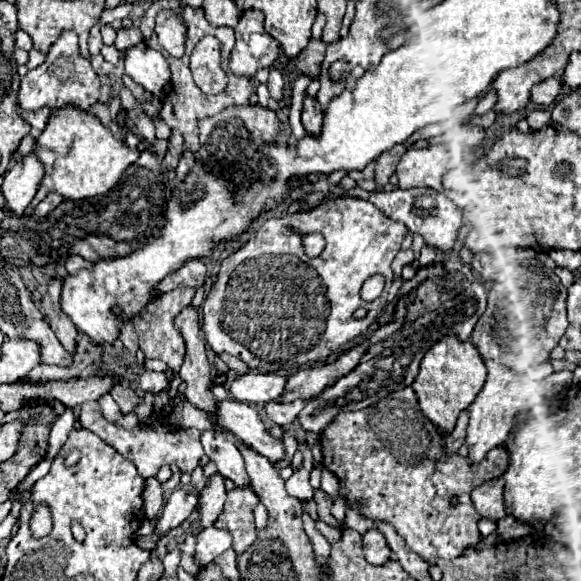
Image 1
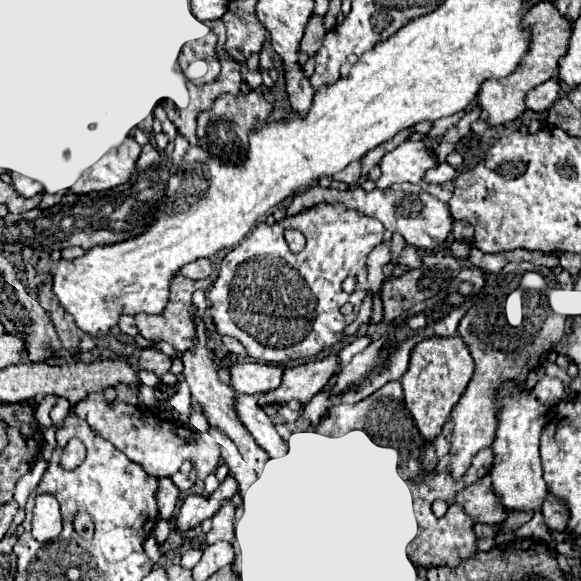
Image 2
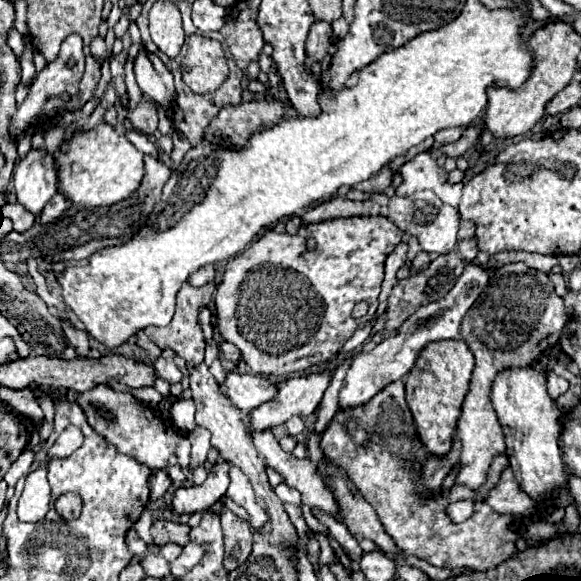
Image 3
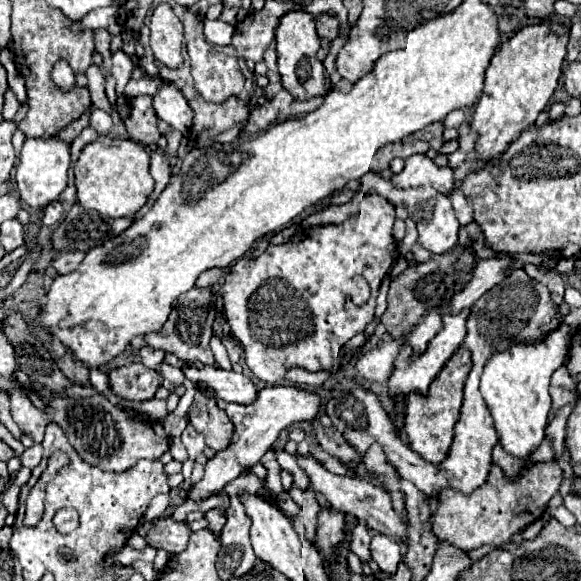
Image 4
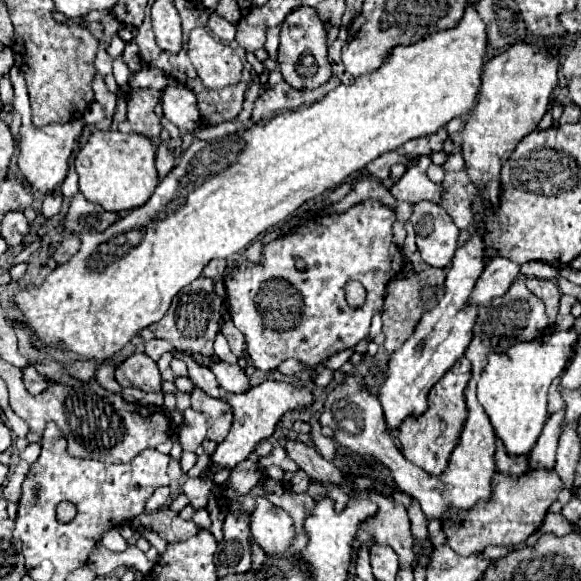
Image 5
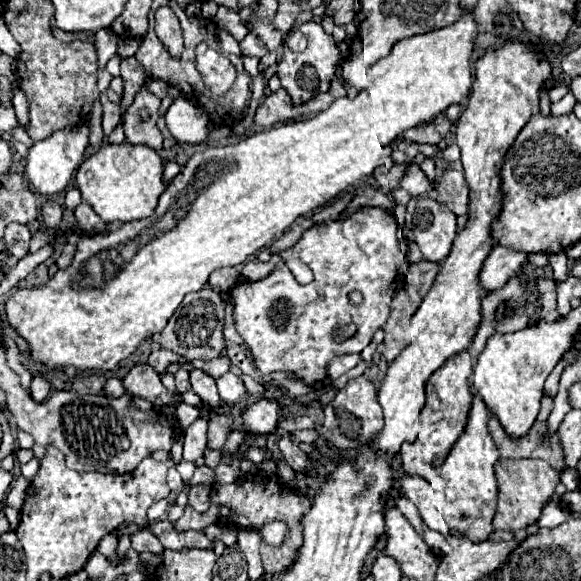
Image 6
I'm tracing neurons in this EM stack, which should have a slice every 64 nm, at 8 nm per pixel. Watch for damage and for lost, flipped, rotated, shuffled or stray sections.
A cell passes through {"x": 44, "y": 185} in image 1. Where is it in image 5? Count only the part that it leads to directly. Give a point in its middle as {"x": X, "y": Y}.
{"x": 117, "y": 169}

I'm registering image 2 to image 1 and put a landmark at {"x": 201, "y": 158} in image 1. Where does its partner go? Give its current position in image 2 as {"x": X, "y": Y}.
{"x": 196, "y": 153}

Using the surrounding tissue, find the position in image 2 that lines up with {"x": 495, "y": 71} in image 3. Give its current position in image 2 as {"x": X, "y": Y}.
{"x": 480, "y": 60}

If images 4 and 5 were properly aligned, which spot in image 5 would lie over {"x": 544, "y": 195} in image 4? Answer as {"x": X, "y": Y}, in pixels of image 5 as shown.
{"x": 543, "y": 204}

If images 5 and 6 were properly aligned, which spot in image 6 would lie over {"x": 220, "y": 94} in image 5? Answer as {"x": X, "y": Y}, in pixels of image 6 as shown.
{"x": 222, "y": 103}

